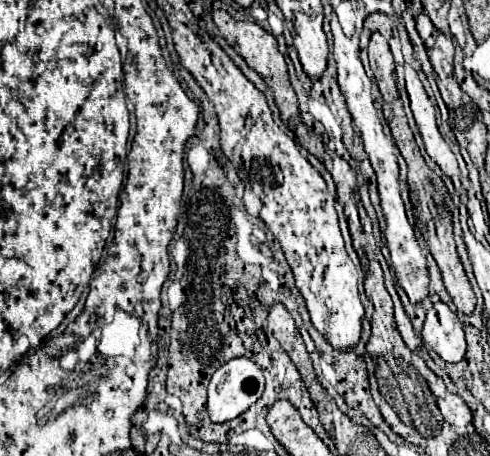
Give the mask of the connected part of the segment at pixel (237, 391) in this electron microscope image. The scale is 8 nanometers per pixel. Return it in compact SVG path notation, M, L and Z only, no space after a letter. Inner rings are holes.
M236 357L222 365L210 379L208 385L208 415L214 423L224 423L242 415L250 405L254 405L264 391L264 375L262 369L248 357Z

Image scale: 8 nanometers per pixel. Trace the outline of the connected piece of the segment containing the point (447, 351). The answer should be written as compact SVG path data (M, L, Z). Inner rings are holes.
M446 303L432 305L424 321L422 339L448 363L460 361L466 353L462 323Z

